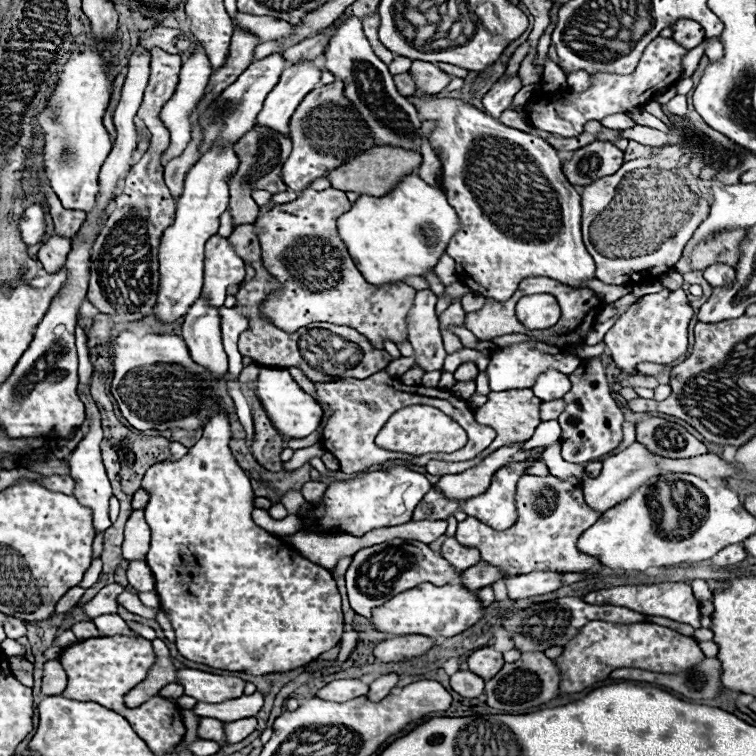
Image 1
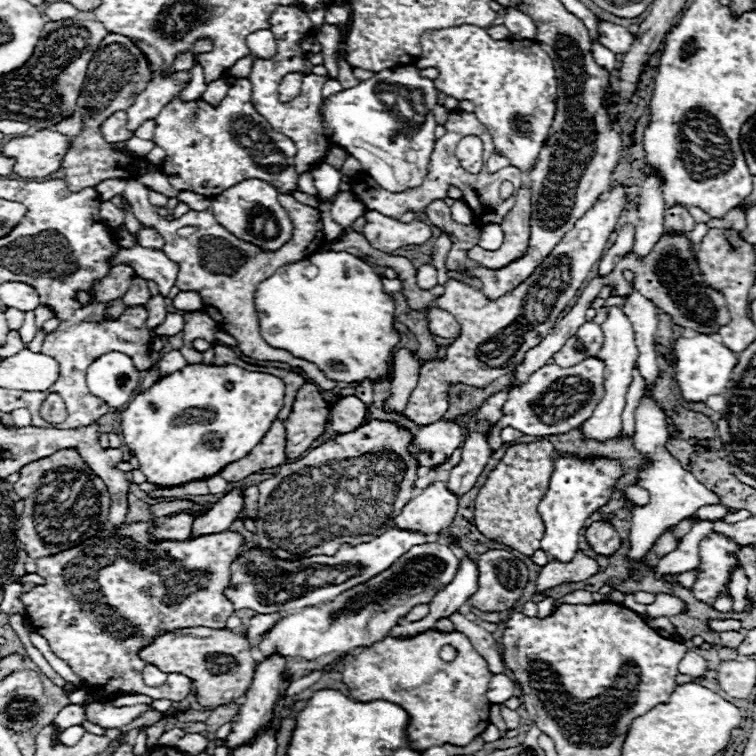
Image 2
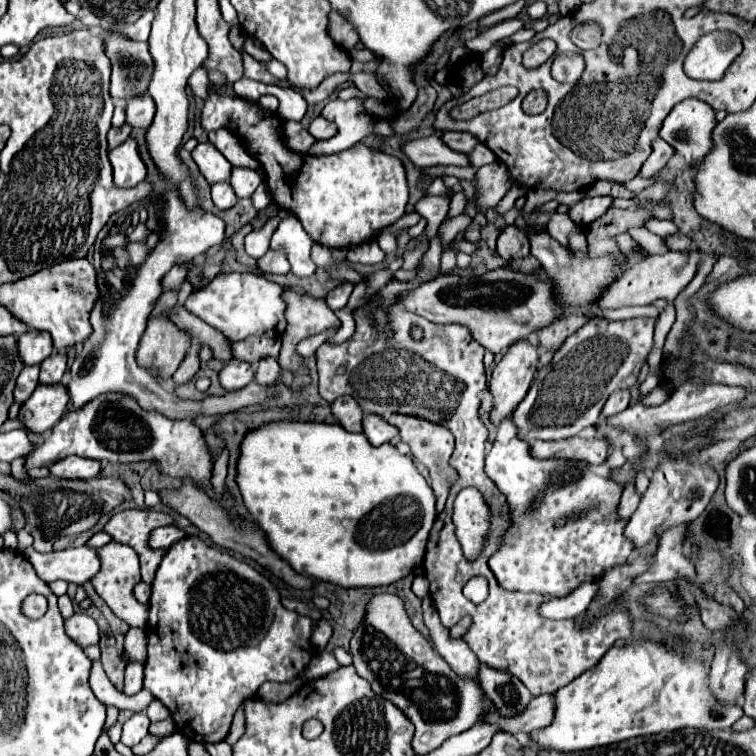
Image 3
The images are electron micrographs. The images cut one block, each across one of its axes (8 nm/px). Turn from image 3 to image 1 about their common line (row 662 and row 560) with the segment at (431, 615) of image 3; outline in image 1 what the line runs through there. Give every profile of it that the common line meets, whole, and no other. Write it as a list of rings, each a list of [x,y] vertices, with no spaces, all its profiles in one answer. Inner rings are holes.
[[[446,538],[442,544],[442,556],[458,570],[466,570],[480,562],[480,552],[476,548],[464,548],[456,538]]]

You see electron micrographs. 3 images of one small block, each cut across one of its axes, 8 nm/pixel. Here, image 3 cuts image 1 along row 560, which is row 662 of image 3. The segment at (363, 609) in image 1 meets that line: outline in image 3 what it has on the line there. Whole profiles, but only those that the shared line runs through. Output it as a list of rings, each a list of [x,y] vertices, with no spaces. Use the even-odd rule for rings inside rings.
[[[376,594],[370,604],[366,606],[366,618],[360,628],[354,632],[350,640],[350,654],[352,666],[356,668],[358,676],[372,684],[372,690],[400,708],[408,720],[414,724],[414,738],[412,748],[416,754],[428,754],[438,748],[446,738],[454,734],[462,734],[464,730],[472,728],[476,722],[482,722],[488,714],[496,714],[498,708],[494,702],[484,694],[484,690],[472,678],[458,676],[446,660],[432,648],[432,644],[412,626],[402,600],[396,594]]]

